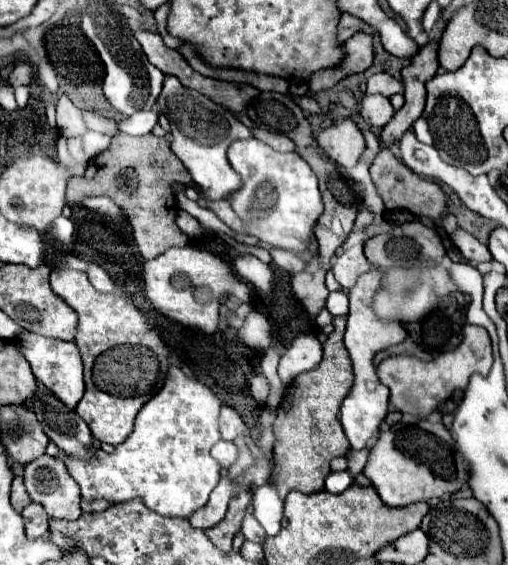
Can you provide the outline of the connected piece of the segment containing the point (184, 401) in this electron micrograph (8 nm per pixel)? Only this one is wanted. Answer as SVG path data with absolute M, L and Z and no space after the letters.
M172 366L168 370L162 390L154 398L150 398L138 412L136 430L122 444L118 444L112 454L96 450L96 454L90 460L70 460L64 452L60 452L58 456L64 460L70 476L78 482L84 500L106 498L108 502L118 504L132 498L142 498L142 502L150 510L162 516L190 518L198 508L202 508L208 502L210 492L216 488L220 480L220 464L210 456L210 448L214 446L214 442L220 440L220 406L220 400L214 396L210 388L206 388L202 382L194 378L188 378L180 368Z

